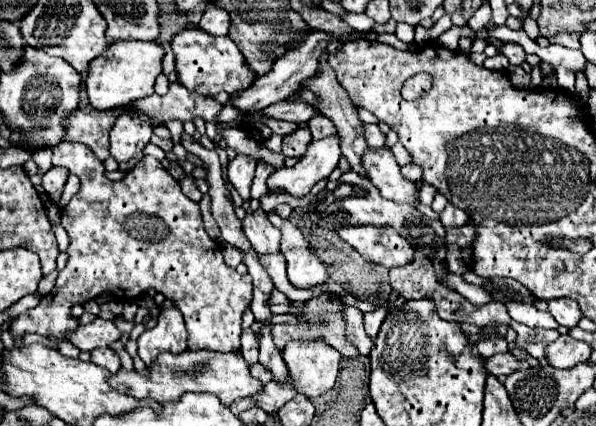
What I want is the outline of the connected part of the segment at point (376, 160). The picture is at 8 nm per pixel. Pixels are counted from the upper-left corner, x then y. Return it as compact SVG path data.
M371 149L361 157L361 163L365 167L367 177L381 191L385 199L391 199L397 203L409 203L409 205L415 203L415 195L417 195L415 183L401 177L399 165L391 149L385 149L385 151Z

